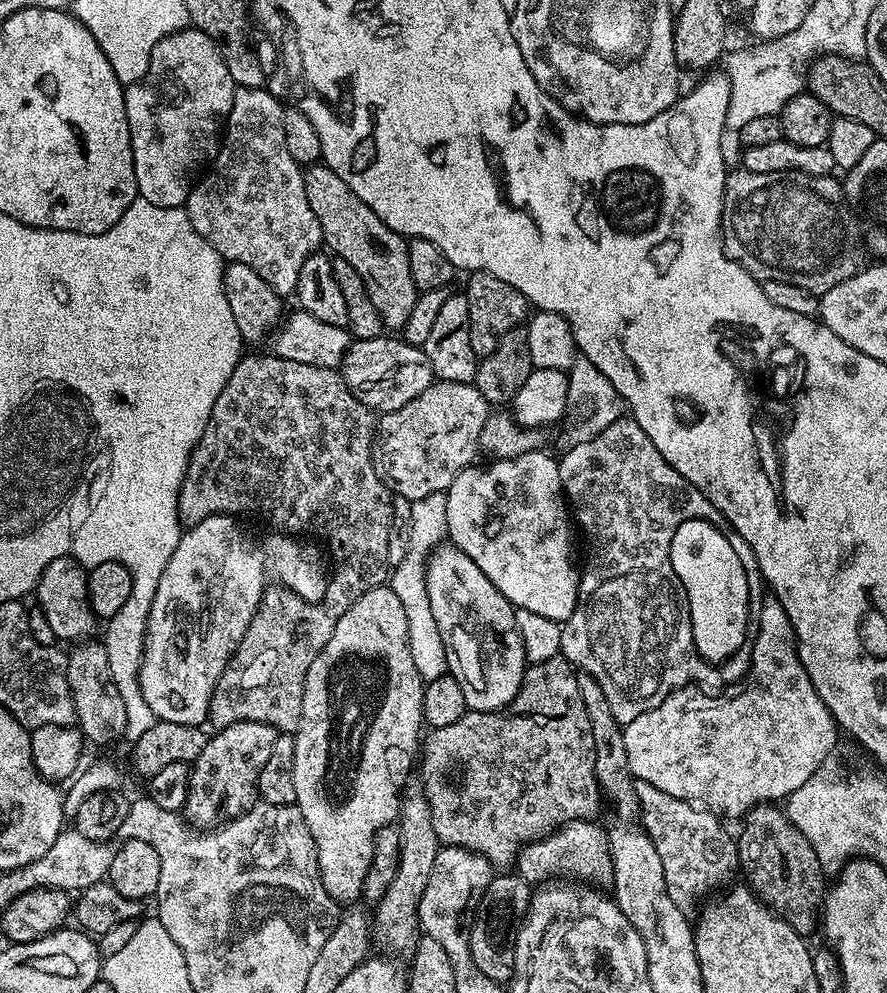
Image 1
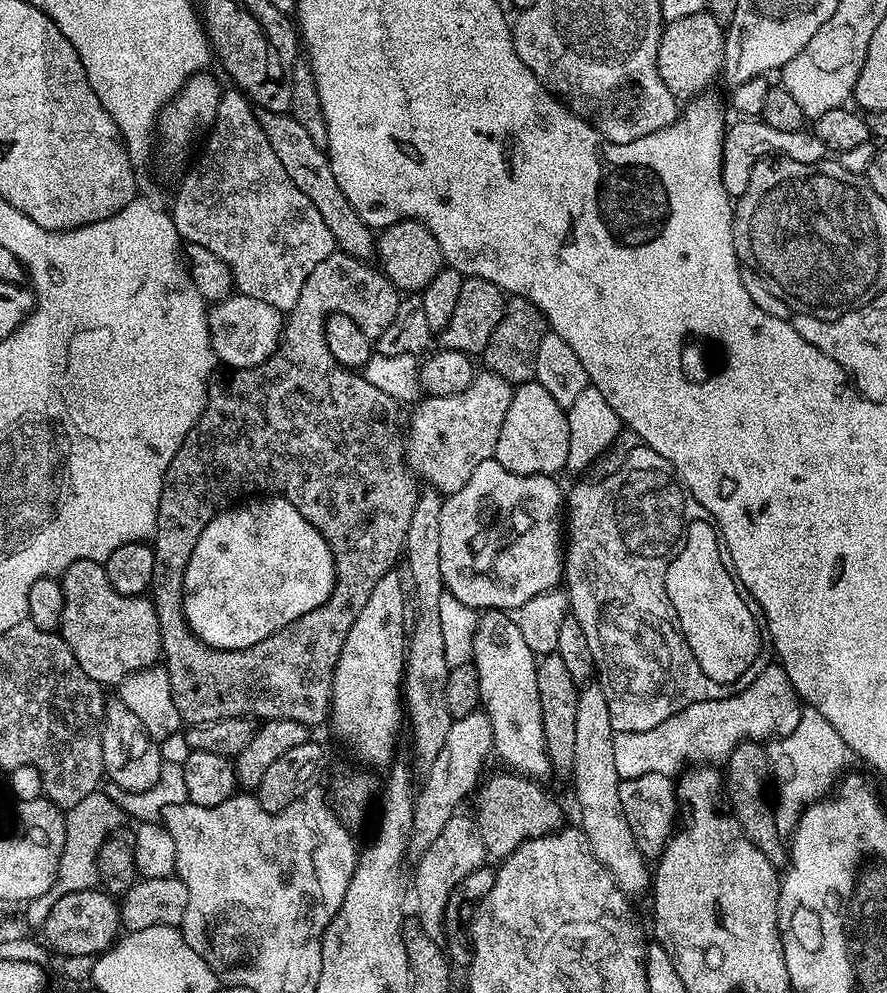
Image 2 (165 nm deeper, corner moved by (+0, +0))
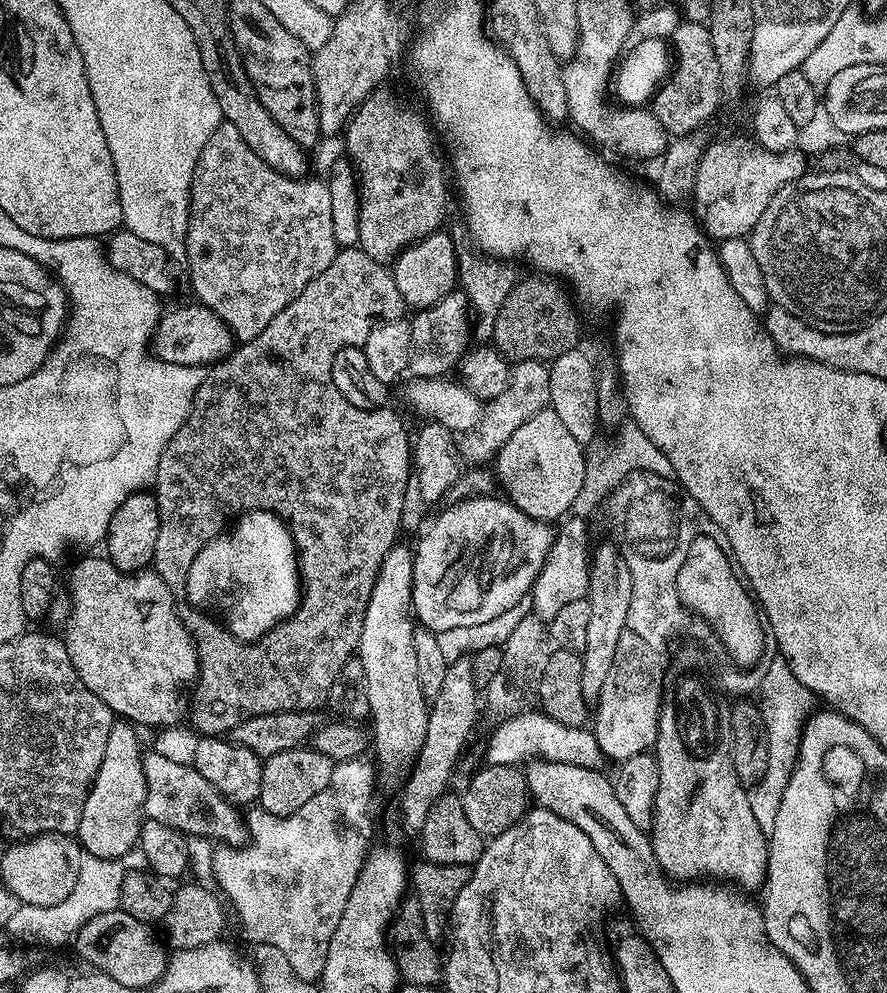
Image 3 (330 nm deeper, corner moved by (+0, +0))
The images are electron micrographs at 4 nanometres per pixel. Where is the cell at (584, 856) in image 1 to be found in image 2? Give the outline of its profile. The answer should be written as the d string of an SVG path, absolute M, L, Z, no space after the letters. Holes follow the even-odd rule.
M505 771L501 776L492 776L488 781L485 779L478 788L478 795L480 794L480 797L476 800L474 819L478 830L482 834L485 853L489 857L497 856L497 858L503 858L510 856L521 844L538 838L539 836L550 836L554 832L561 831L566 824L566 821L564 821L564 812L560 809L559 802L554 797L547 796L536 785L539 783L535 779L529 778L524 774L513 774L511 771Z

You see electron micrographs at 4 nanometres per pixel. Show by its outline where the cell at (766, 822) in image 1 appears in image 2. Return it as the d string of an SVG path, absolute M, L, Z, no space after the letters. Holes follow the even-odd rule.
M743 741L731 752L726 761L726 799L740 823L740 829L770 858L770 862L780 866L786 860L786 844L776 825L776 809L770 799L770 769L767 749L759 741Z

